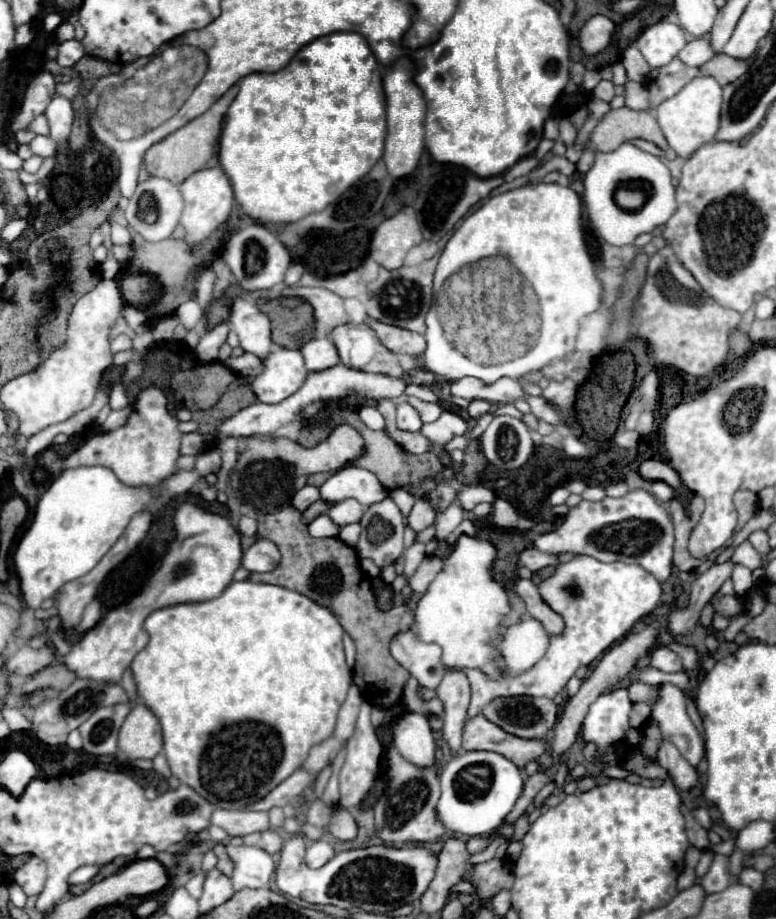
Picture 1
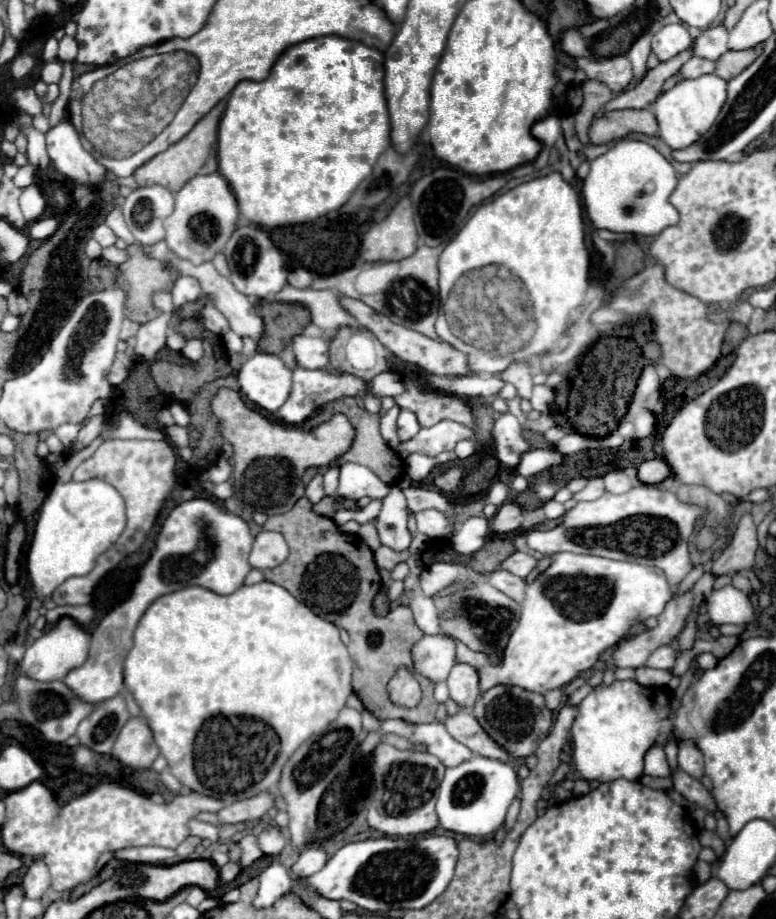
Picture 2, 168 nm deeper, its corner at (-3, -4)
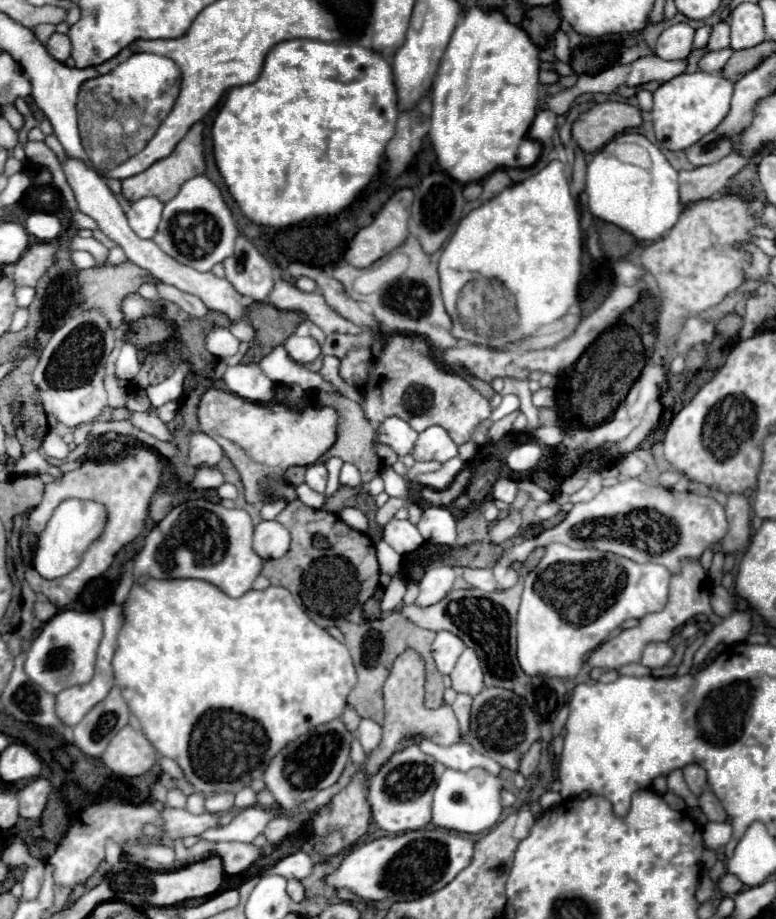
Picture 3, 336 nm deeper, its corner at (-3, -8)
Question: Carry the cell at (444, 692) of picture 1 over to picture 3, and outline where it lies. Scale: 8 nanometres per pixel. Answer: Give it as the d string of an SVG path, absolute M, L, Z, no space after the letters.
M466 648L462 652L462 656L458 658L452 674L452 688L458 694L468 694L468 696L478 696L484 688L484 680L482 680L482 668L478 662L476 652L472 652L472 648Z

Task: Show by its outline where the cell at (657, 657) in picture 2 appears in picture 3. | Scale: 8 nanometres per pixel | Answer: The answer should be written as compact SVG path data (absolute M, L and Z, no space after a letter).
M666 642L648 644L648 648L642 654L642 664L648 666L650 670L656 670L656 668L666 666L672 660L672 656L674 656L674 650Z

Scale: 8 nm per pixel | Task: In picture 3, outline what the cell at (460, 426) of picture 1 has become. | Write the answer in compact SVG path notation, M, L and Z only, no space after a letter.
M432 426L418 436L410 454L414 456L414 460L446 462L458 454L458 446L444 428Z

